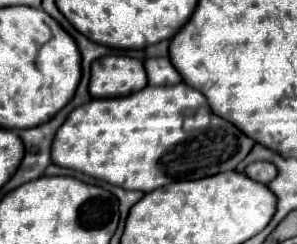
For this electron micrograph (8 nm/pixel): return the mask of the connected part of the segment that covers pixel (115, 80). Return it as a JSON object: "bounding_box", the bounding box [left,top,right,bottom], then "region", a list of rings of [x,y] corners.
{"bounding_box":[90,55,148,97],"region":[[[108,55],[92,63],[90,95],[92,97],[122,97],[140,91],[148,85],[142,61],[126,55]]]}

